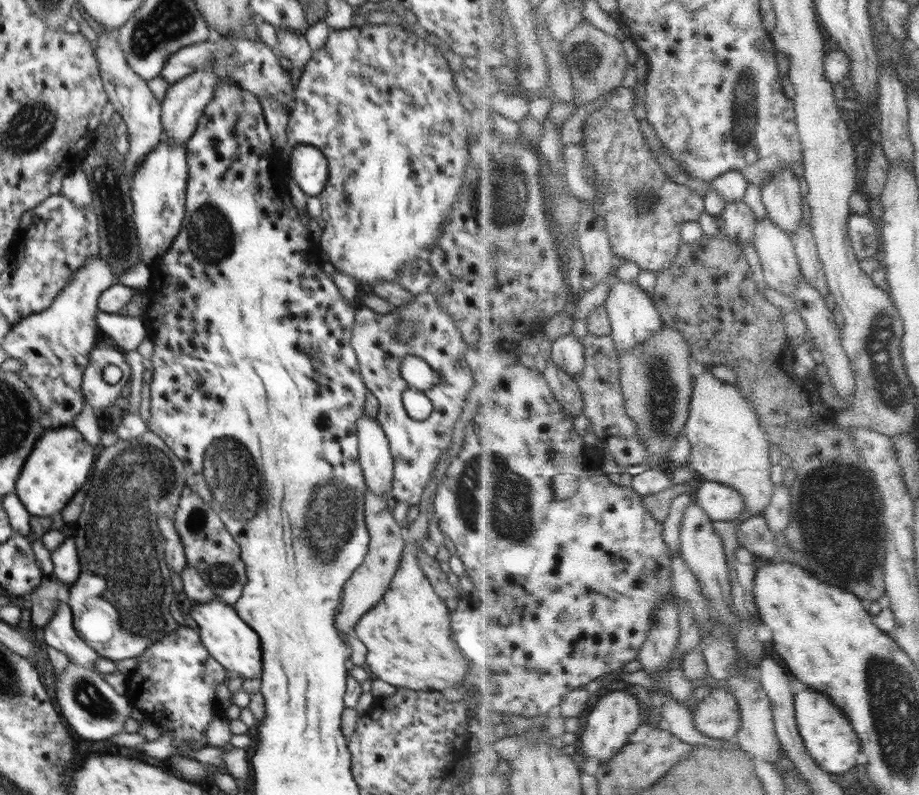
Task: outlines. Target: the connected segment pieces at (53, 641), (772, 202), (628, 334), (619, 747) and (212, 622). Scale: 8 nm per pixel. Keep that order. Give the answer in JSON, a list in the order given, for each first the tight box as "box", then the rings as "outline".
[{"box":[44,602,101,670],"outline":[[[57,602],[55,610],[56,616],[44,628],[44,642],[63,652],[72,664],[94,670],[94,662],[101,656],[76,633],[70,605]]]},{"box":[763,167,804,234],"outline":[[[786,167],[763,186],[763,200],[770,217],[790,234],[800,230],[804,218],[802,186],[794,168]]]},{"box":[606,281,666,354],"outline":[[[616,281],[606,305],[612,319],[613,337],[616,339],[620,354],[622,350],[630,350],[632,347],[640,346],[640,343],[648,342],[648,339],[652,339],[652,335],[658,335],[666,327],[665,319],[657,307],[655,298],[637,282]]]},{"box":[581,689,642,763],"outline":[[[634,689],[615,691],[601,697],[589,715],[588,724],[581,736],[581,753],[584,759],[597,758],[600,763],[610,762],[631,743],[639,728],[642,726],[642,706]]]},{"box":[188,597,262,679],"outline":[[[219,597],[212,601],[195,602],[188,614],[198,624],[200,638],[206,650],[227,671],[238,673],[244,679],[258,679],[262,675],[262,648],[258,633],[254,632],[236,612],[233,605]]]}]

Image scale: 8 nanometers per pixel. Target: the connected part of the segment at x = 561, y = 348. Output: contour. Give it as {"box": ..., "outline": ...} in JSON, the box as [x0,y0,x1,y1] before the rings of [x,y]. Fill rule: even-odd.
{"box":[553,333,587,378],"outline":[[[576,333],[564,335],[553,342],[553,358],[574,378],[584,374],[587,367],[587,349]]]}

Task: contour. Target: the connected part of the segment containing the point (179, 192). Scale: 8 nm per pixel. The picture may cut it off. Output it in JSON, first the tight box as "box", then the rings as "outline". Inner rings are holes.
{"box":[131,138,188,267],"outline":[[[161,138],[152,151],[138,163],[131,180],[133,223],[136,227],[141,262],[149,267],[168,251],[176,235],[180,233],[185,215],[185,194],[188,180],[186,145],[170,143]]]}

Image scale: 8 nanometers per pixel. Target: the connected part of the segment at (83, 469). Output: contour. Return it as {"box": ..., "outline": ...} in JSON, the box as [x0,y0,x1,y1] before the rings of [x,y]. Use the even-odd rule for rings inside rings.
{"box":[15,425,96,516],"outline":[[[72,425],[50,428],[42,434],[30,452],[15,484],[15,493],[31,515],[52,516],[61,512],[88,480],[96,455],[96,448],[88,444]]]}

